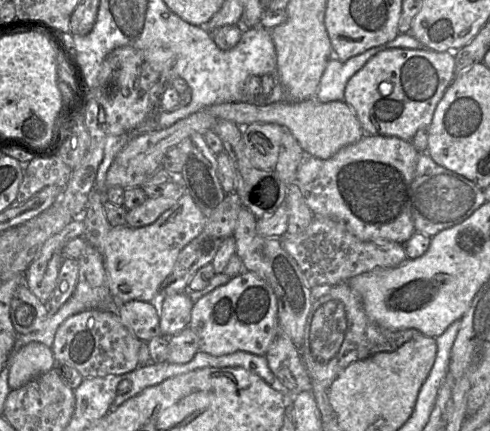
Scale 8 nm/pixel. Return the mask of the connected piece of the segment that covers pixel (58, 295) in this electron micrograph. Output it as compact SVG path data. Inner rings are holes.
M65 257L62 260L55 289L46 303L51 313L58 311L73 295L79 276L78 260Z

